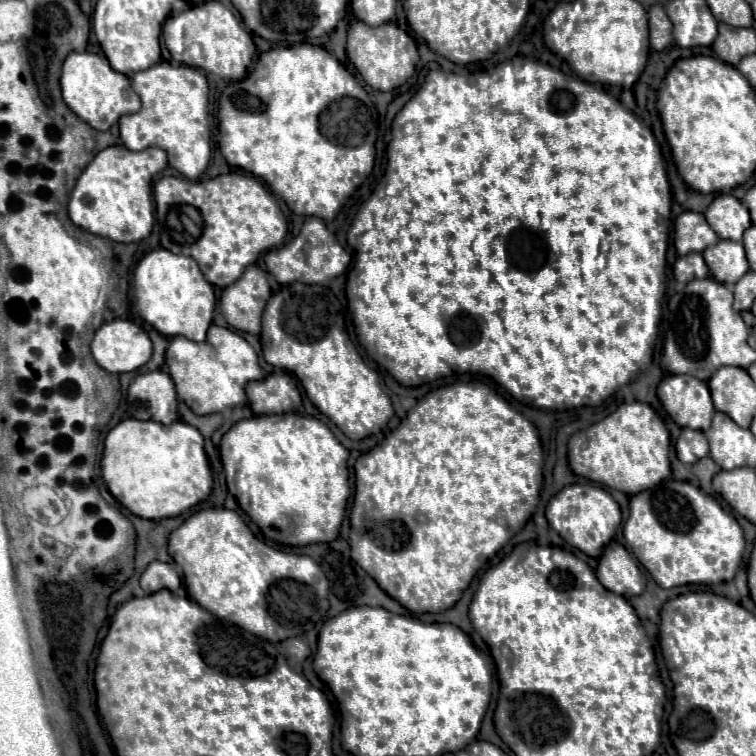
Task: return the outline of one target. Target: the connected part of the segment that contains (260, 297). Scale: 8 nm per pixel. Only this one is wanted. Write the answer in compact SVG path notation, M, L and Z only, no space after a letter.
M250 265L236 283L224 289L220 297L220 309L230 327L258 335L262 311L268 297L270 285L266 271L258 265Z

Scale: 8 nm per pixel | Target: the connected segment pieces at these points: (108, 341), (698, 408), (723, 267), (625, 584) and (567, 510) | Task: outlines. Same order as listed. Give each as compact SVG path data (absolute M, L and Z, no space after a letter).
M126 319L104 323L92 339L92 357L108 373L130 373L152 357L150 337L142 327Z
M668 375L658 385L658 399L678 427L706 431L714 417L708 383L692 375Z
M720 239L702 255L712 277L724 285L734 285L748 271L748 261L742 243Z
M612 541L600 557L596 575L608 591L626 599L644 591L644 579L638 565L634 563L632 555L616 541Z
M568 485L554 495L546 507L546 519L560 533L560 537L586 553L588 557L600 557L604 547L612 541L616 527L620 525L620 507L608 491L594 485Z

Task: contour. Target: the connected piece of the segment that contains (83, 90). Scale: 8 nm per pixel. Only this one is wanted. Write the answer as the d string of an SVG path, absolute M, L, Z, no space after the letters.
M70 53L62 67L60 85L66 105L98 131L108 131L110 125L114 125L122 115L136 113L140 109L140 99L132 91L128 77L114 71L104 55Z

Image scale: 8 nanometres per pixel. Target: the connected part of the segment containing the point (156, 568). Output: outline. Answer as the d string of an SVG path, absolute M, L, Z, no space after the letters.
M152 561L142 573L140 585L146 593L156 593L160 589L176 591L180 587L180 575L172 565L162 561Z

